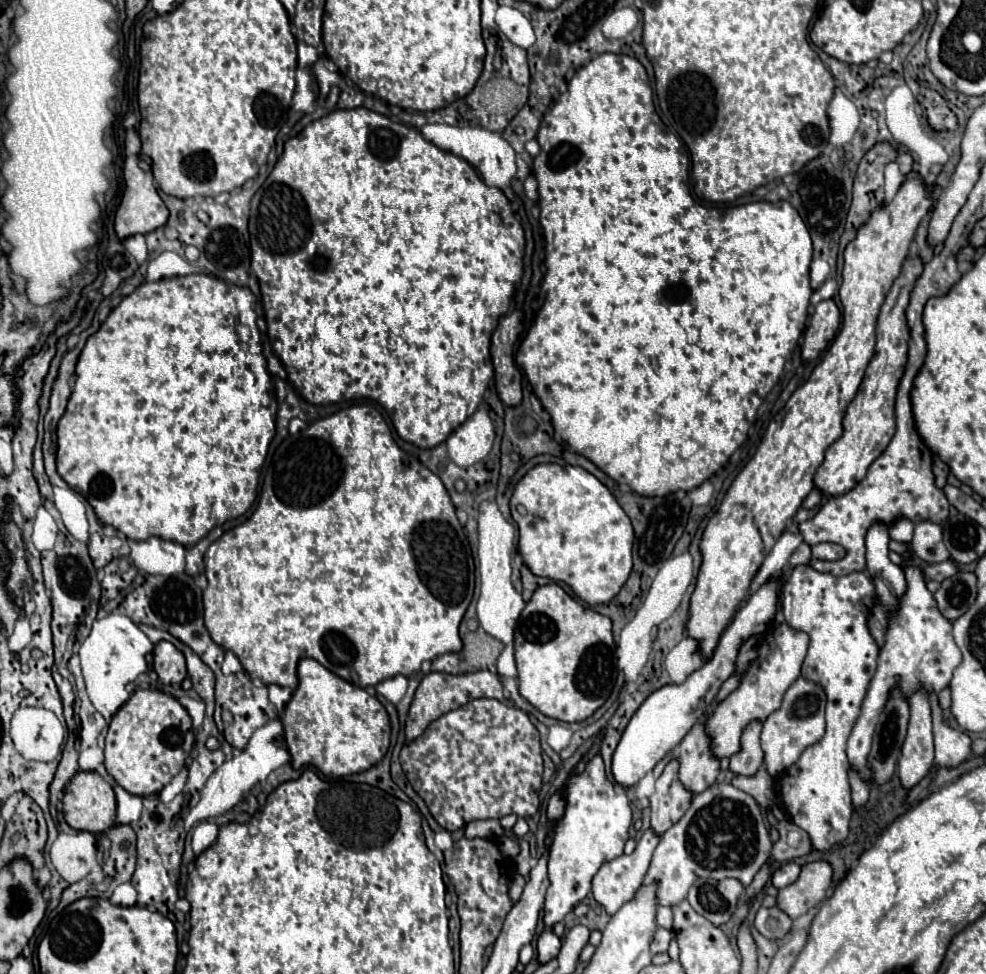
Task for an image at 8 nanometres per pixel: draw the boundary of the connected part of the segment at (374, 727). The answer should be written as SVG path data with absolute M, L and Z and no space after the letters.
M313 658L299 660L297 678L299 686L279 716L293 768L311 766L325 778L339 778L369 770L385 756L391 726L383 704L375 696L331 674Z

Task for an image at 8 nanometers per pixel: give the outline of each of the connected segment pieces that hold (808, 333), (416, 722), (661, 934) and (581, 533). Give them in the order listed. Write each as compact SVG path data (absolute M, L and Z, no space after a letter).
M823 300L815 306L811 324L805 330L805 338L801 346L801 356L805 362L819 358L819 354L835 338L839 330L839 322L841 322L841 314L833 300Z
M481 670L481 672L473 672L473 674L459 674L459 676L451 676L451 674L441 674L441 672L429 672L421 684L415 690L415 698L411 702L409 708L409 716L405 722L405 736L407 740L415 740L419 734L423 734L423 730L437 720L441 714L447 714L475 698L495 698L499 702L505 702L503 696L503 686L499 682L499 676L491 674L489 670Z
M657 928L655 936L653 936L653 940L651 940L651 954L667 952L669 942L671 942L671 932L665 930L665 928Z
M537 464L515 486L511 496L511 516L519 528L519 554L535 576L565 582L583 602L597 606L609 602L631 574L633 526L613 494L593 474L581 466Z

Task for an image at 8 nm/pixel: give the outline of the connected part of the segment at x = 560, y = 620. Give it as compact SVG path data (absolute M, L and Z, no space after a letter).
M559 584L539 586L515 628L515 662L521 696L561 722L589 718L609 698L617 680L611 620L571 598Z

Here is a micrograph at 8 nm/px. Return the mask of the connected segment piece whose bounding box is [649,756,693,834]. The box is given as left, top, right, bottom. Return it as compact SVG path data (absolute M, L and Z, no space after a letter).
M677 756L665 766L663 774L655 782L655 792L651 802L651 826L663 834L667 826L673 826L691 804L693 794L679 780L679 760Z

